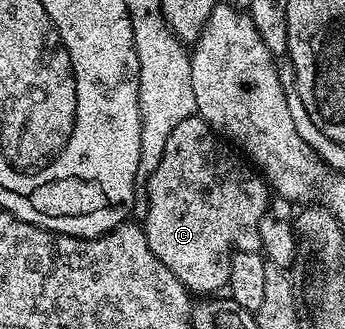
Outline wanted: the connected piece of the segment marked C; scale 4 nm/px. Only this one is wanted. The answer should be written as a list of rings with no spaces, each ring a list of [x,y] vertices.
[[[199,115],[182,119],[182,123],[170,131],[170,139],[166,139],[166,151],[162,151],[158,167],[147,174],[146,181],[148,210],[144,213],[142,228],[150,249],[154,255],[158,255],[158,259],[162,259],[162,263],[166,263],[166,267],[170,267],[170,271],[174,271],[189,294],[219,294],[230,279],[232,256],[236,252],[254,253],[260,249],[260,224],[270,204],[268,182]]]

